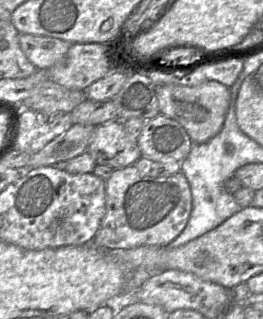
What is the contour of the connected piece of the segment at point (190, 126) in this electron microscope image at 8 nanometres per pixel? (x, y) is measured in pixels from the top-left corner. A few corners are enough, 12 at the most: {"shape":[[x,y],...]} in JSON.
{"shape":[[217,81],[158,85],[160,114],[193,144],[222,129],[231,100]]}

